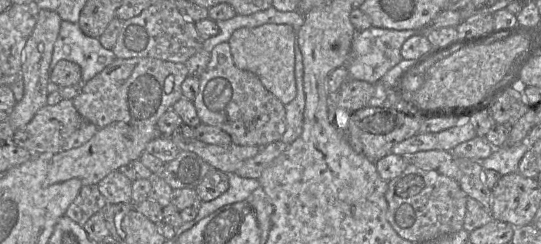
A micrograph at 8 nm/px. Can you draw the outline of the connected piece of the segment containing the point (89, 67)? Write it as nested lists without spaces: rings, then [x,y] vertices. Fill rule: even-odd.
[[[62,20],[54,44],[50,71],[59,60],[72,61],[80,66],[81,82],[86,83],[115,59],[114,52],[103,48],[98,38],[88,37],[78,24]]]

